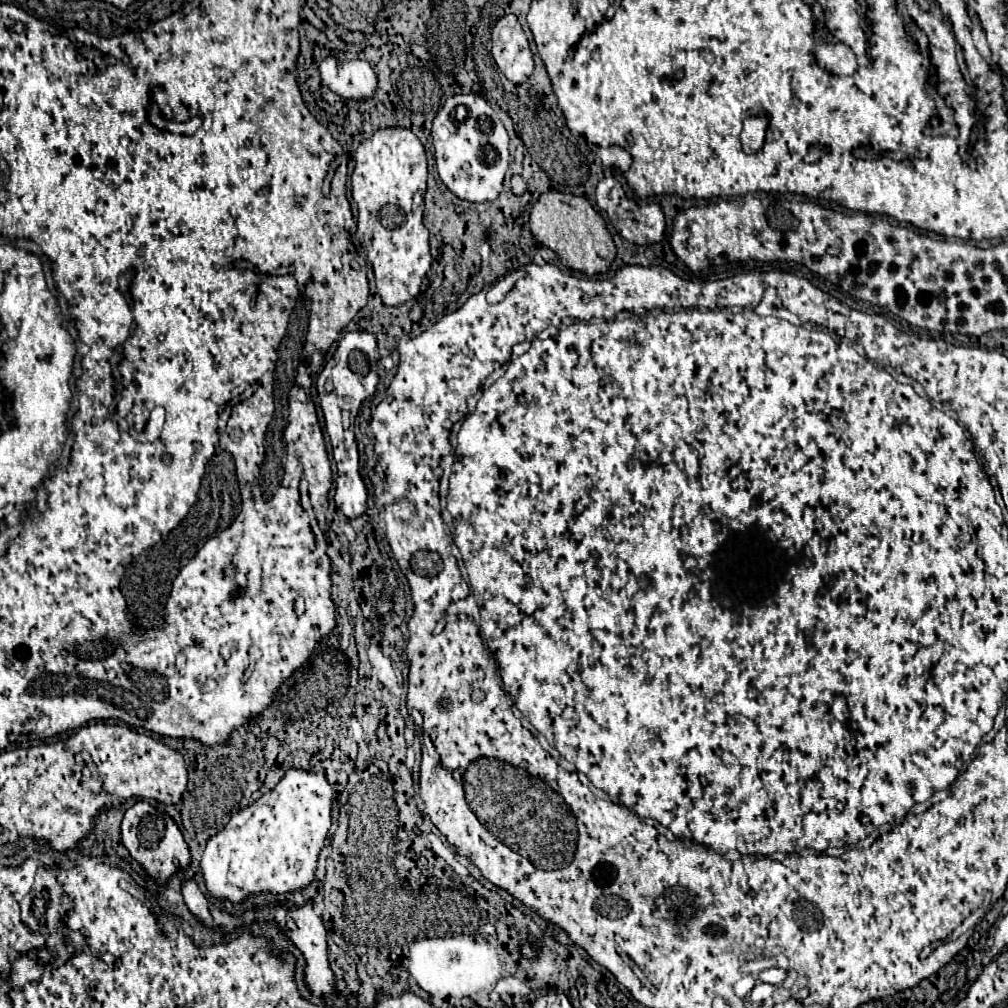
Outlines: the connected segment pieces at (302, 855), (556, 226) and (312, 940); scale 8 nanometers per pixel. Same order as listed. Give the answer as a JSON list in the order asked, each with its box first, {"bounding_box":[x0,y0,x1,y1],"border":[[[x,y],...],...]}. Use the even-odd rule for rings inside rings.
[{"bounding_box":[201,769,333,903],"border":[[[289,769],[273,791],[265,793],[259,801],[233,815],[223,831],[207,841],[205,853],[201,857],[201,873],[207,883],[207,891],[215,899],[231,903],[243,903],[257,893],[301,893],[301,889],[305,889],[315,879],[319,853],[331,827],[331,801],[333,791],[321,773]]]},{"bounding_box":[531,191,617,277],"border":[[[559,191],[543,193],[531,211],[531,231],[541,245],[553,249],[559,255],[563,265],[589,277],[607,273],[617,255],[615,243],[605,227],[603,217],[591,207],[585,197],[565,195]]]},{"bounding_box":[277,903,335,997],"border":[[[311,903],[297,907],[297,909],[289,909],[287,911],[289,919],[283,923],[277,923],[279,929],[285,931],[285,935],[291,939],[291,943],[303,953],[305,957],[305,985],[309,987],[313,997],[329,997],[335,993],[335,973],[329,967],[329,957],[327,957],[327,931],[321,923],[321,917],[315,915]]]}]

